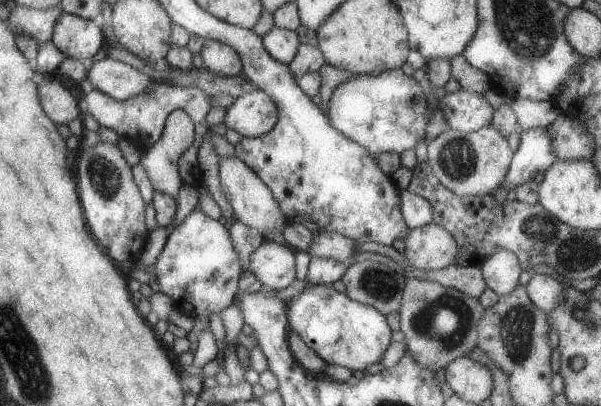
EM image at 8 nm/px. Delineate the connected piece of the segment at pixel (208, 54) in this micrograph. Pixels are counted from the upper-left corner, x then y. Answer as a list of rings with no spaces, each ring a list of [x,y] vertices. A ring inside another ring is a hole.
[[[206,39],[199,54],[202,57],[203,67],[214,74],[225,77],[243,75],[241,60],[236,51],[226,43]]]

